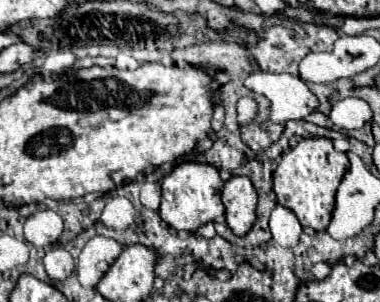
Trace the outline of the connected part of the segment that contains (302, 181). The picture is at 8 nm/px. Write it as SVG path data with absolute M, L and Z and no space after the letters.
M311 137L299 141L289 153L281 155L281 161L273 173L273 191L277 193L279 205L291 209L303 227L325 231L335 207L335 193L349 169L345 153L333 147L331 139Z

